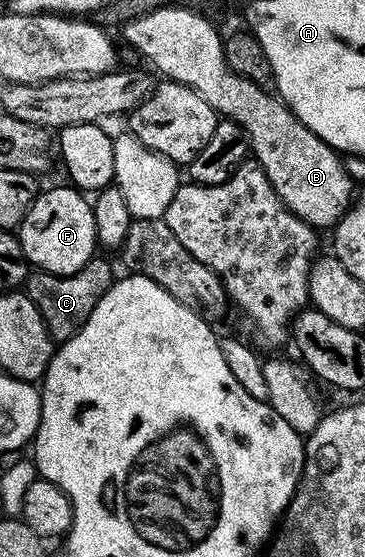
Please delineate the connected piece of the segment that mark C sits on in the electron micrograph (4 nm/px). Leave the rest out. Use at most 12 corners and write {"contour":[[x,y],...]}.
{"contour":[[94,255],[71,275],[30,272],[23,289],[54,342],[91,319],[114,280]]}

